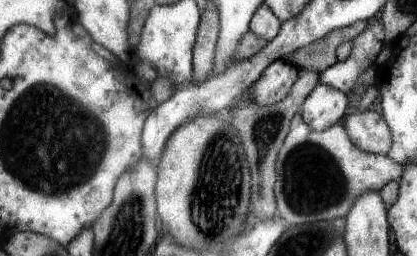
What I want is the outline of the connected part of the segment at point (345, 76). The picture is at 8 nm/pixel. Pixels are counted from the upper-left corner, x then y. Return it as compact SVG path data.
M381 21L368 23L360 36L353 40L351 55L346 61L337 62L320 74L320 83L332 86L349 94L358 76L375 64L384 49L384 24Z

